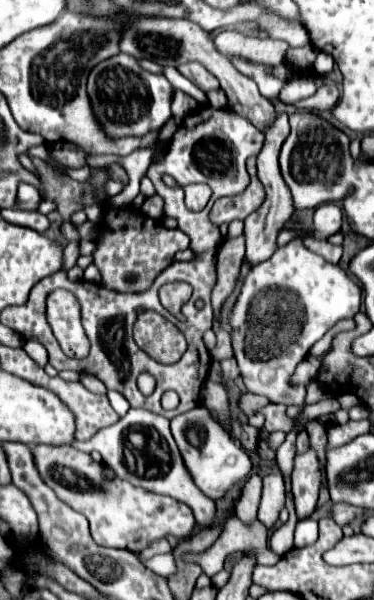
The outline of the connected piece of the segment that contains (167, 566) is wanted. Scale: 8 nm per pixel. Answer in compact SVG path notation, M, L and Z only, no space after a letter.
M171 554L153 556L149 560L141 560L141 564L159 576L169 576L171 572L175 572L175 560Z

